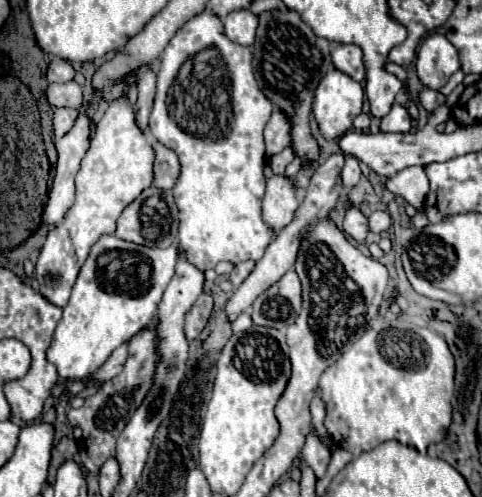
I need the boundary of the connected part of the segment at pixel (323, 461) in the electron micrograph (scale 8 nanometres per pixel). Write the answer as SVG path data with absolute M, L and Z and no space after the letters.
M311 429L311 433L307 435L305 447L301 451L301 459L315 471L317 479L321 479L325 475L325 469L327 469L329 459L331 459L331 451L319 441L315 429Z

